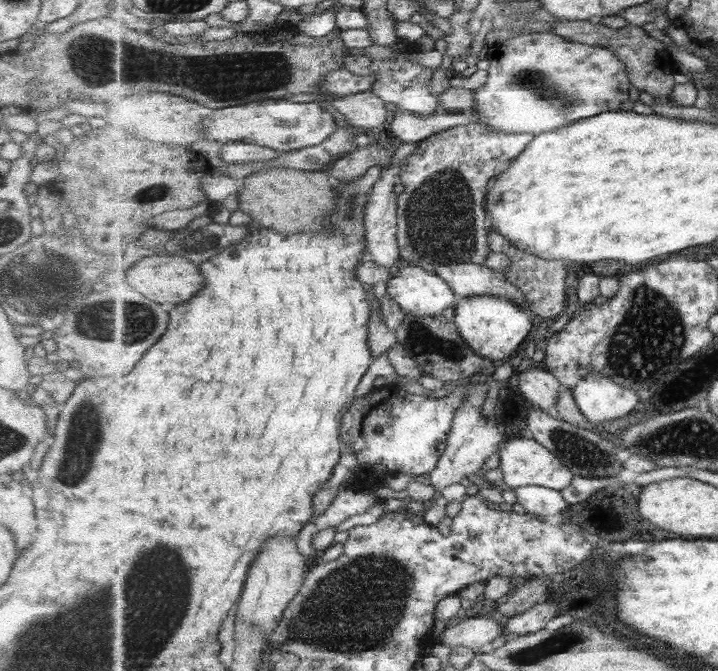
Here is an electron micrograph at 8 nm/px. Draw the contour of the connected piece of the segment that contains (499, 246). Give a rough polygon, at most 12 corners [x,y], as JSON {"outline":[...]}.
{"outline":[[488,222],[490,249],[508,254],[505,276],[528,308],[555,320],[567,302],[567,260],[513,246]]}

